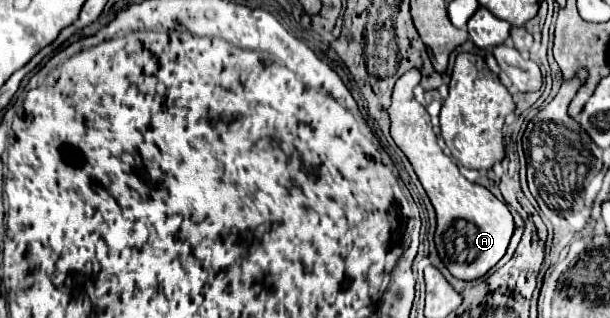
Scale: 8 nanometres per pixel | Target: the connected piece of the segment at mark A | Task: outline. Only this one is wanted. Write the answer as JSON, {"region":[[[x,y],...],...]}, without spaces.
{"region":[[[409,69],[407,73],[403,73],[397,79],[397,83],[393,87],[393,103],[389,107],[391,137],[393,137],[395,145],[405,153],[409,163],[413,165],[423,189],[427,191],[427,195],[429,195],[429,199],[435,207],[435,213],[437,213],[435,245],[437,245],[439,257],[443,259],[445,267],[451,271],[453,277],[463,279],[463,281],[473,281],[473,279],[483,277],[505,255],[509,239],[513,235],[513,217],[511,217],[511,213],[509,213],[509,209],[503,201],[499,201],[485,187],[477,185],[477,179],[480,178],[478,176],[487,174],[486,170],[463,167],[451,157],[451,151],[445,145],[445,141],[443,141],[443,144],[439,144],[439,139],[433,133],[433,125],[431,125],[431,117],[429,117],[427,109],[413,97],[413,89],[419,85],[419,81],[421,81],[421,71],[419,69]]]}

